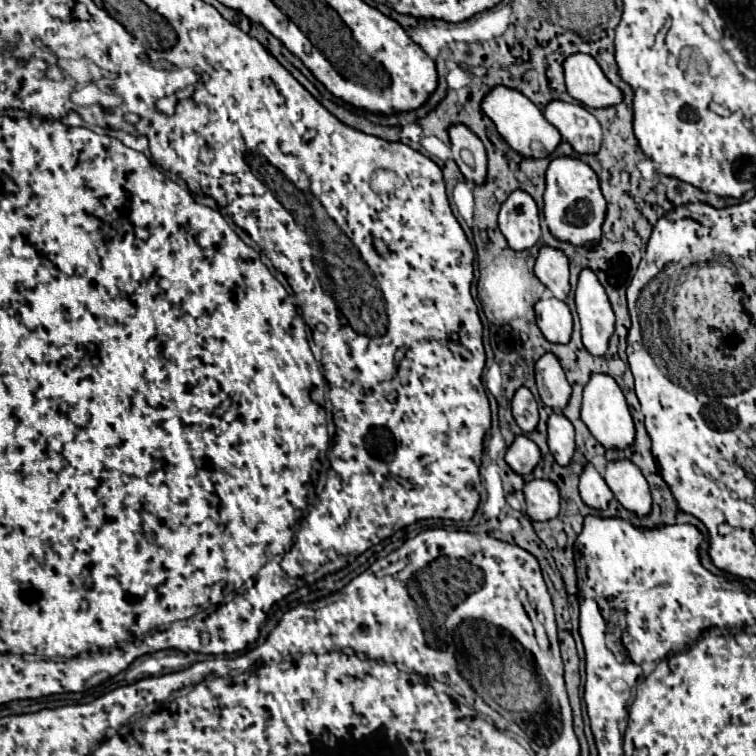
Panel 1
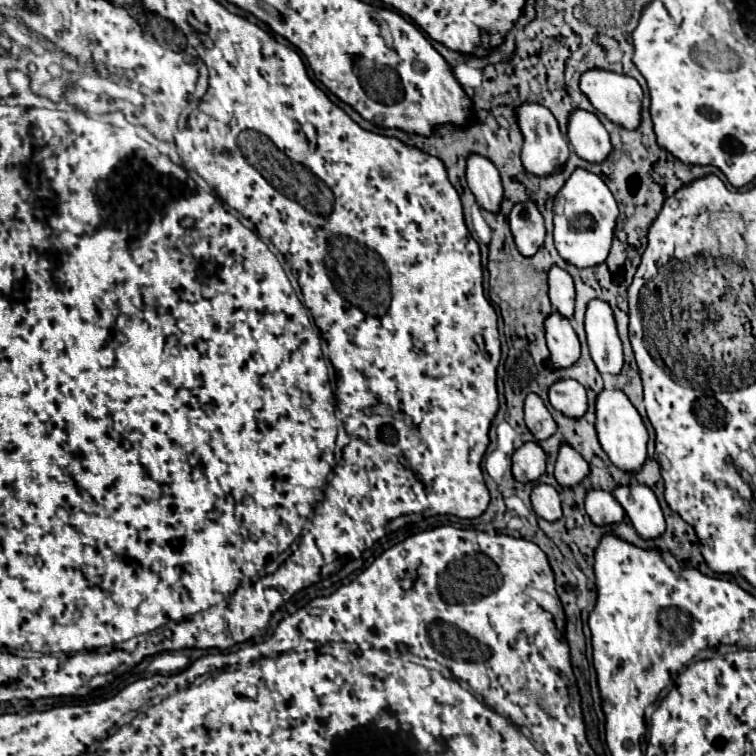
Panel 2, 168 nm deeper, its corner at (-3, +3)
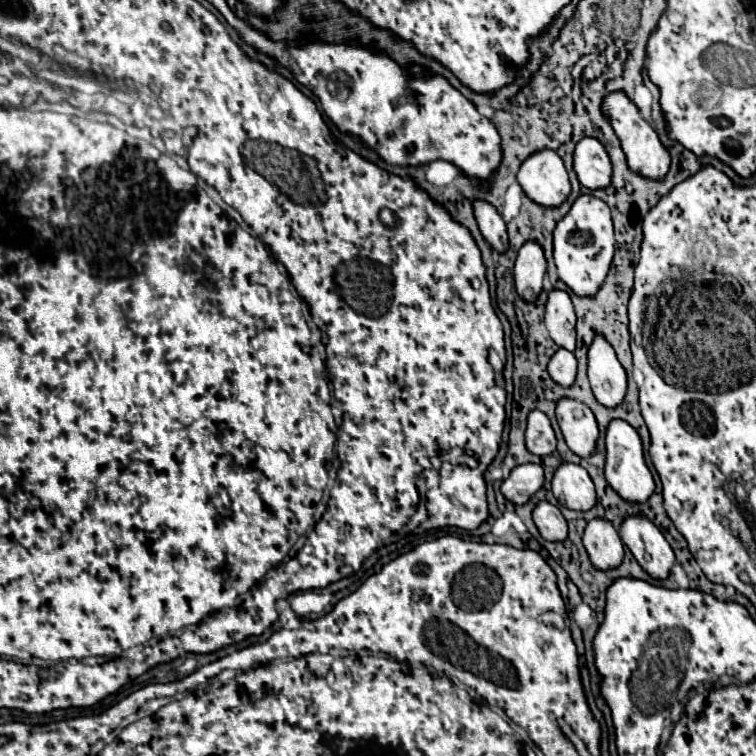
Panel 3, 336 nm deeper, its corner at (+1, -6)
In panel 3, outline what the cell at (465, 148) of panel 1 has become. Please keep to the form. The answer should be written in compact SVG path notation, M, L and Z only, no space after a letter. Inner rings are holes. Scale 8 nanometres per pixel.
M476 200L474 204L474 216L480 226L482 236L492 244L496 252L504 252L508 248L508 234L506 234L506 222L498 214L496 206L484 200Z

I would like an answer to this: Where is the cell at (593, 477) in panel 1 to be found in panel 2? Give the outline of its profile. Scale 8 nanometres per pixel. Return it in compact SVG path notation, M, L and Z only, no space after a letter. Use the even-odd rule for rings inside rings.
M588 491L586 513L590 515L590 521L598 527L624 521L622 505L614 499L612 493L604 493L604 491Z

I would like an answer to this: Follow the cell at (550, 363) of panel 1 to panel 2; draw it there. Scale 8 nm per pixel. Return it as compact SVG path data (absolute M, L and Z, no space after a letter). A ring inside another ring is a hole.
M572 379L558 381L550 387L550 403L556 411L570 419L580 419L588 411L586 389Z

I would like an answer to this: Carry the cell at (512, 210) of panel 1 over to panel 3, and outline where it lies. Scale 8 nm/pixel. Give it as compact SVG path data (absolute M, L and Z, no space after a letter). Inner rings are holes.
M524 242L524 246L518 250L516 266L514 266L514 280L518 294L532 302L542 290L542 278L546 276L546 258L538 242Z

